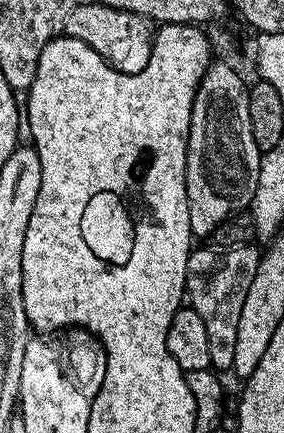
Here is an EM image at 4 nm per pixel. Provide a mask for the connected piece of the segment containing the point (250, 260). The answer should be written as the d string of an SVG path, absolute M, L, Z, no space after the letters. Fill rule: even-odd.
M242 245L213 251L193 249L189 252L185 278L187 303L195 313L199 313L199 317L203 317L203 325L207 325L211 367L217 373L228 372L235 361L235 333L239 329L239 313L261 260L261 251L255 248L253 245Z

